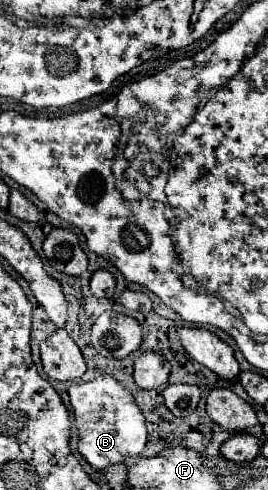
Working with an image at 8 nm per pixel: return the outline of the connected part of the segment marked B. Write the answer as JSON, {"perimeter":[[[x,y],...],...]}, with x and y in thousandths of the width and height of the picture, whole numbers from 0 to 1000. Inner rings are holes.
{"perimeter":[[[381,763],[336,780],[269,780],[254,792],[276,837],[276,865],[291,873],[291,922],[358,955],[463,943],[478,931],[515,931],[545,910],[537,845],[507,833],[500,808],[425,767]]]}

